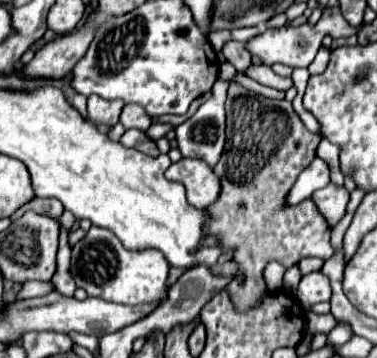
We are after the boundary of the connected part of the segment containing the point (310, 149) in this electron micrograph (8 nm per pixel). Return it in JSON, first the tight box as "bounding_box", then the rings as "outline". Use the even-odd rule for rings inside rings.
{"bounding_box":[207,85,333,313],"outline":[[[231,85],[225,111],[229,121],[227,141],[219,163],[213,167],[221,181],[221,193],[219,199],[207,207],[213,213],[213,223],[207,231],[223,239],[223,247],[231,249],[237,263],[247,271],[243,287],[237,281],[225,287],[235,309],[247,313],[271,295],[263,277],[269,261],[277,261],[289,269],[305,257],[329,259],[333,255],[329,241],[331,227],[311,197],[295,207],[287,203],[291,185],[295,185],[299,173],[317,157],[321,143],[319,135],[307,131],[293,105],[287,99],[277,101]]]}

